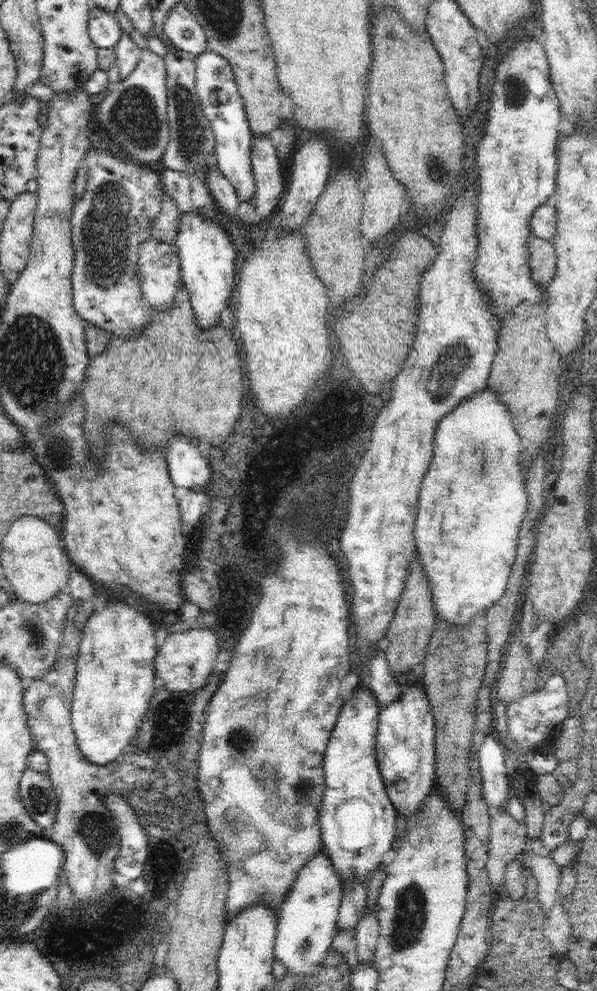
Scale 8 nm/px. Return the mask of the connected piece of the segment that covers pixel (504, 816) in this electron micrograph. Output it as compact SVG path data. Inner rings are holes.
M504 807L491 812L489 851L485 867L492 890L497 895L503 892L506 865L524 852L527 837L525 819L518 821Z

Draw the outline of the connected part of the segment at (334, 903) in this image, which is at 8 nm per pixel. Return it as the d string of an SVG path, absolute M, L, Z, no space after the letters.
M318 851L298 871L292 889L278 908L278 924L274 944L275 959L281 960L290 975L312 975L332 956L337 918L343 893L340 875L336 873L326 851Z

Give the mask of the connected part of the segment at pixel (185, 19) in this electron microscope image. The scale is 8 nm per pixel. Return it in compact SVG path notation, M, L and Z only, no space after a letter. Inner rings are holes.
M178 2L170 9L163 32L165 41L190 53L193 59L209 50L206 31L184 2Z

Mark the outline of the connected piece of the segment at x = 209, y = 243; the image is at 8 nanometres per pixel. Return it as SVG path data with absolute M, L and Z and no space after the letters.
M199 210L183 214L179 219L178 235L174 248L181 264L181 276L188 291L188 299L196 313L196 321L202 329L210 329L220 323L224 306L234 304L232 294L236 284L238 251L232 236L211 218L203 216Z

